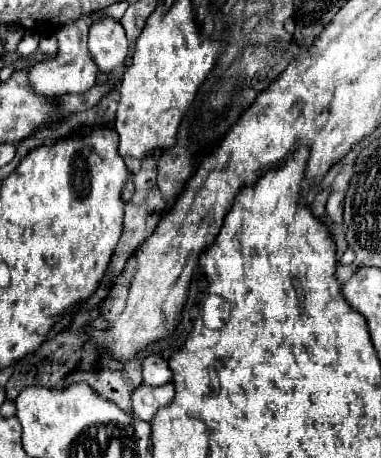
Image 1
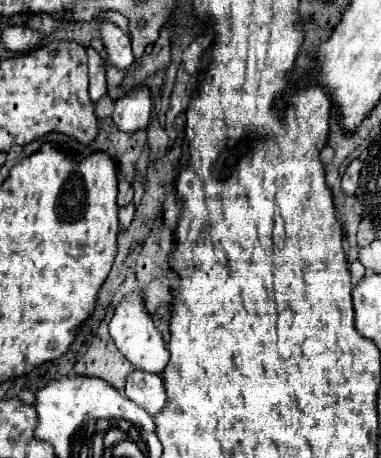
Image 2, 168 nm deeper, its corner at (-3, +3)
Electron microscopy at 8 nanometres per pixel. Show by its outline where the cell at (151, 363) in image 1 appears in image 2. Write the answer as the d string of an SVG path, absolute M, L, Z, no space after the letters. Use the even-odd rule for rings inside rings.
M134 290L130 294L124 296L124 300L120 302L120 306L116 308L112 320L110 320L110 336L116 342L118 350L136 366L142 368L146 372L152 374L160 374L164 370L164 366L168 364L168 350L164 346L164 340L160 336L160 332L156 330L150 312L144 308L142 302L142 292Z

